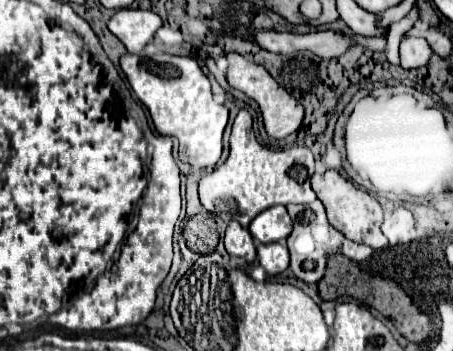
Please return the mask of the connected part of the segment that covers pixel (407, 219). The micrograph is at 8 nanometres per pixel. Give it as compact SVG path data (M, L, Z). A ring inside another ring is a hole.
M398 208L394 210L382 224L382 232L388 238L392 246L396 244L408 244L412 242L412 232L414 232L414 216L408 208Z

